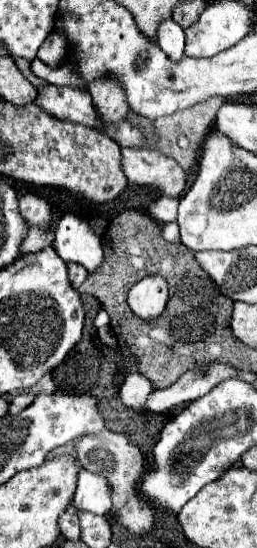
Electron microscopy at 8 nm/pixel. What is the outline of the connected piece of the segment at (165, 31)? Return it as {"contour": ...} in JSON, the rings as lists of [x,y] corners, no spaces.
{"contour":[[[166,17],[158,25],[156,41],[158,41],[160,49],[170,59],[180,59],[180,55],[184,55],[184,31],[182,31],[182,27],[172,17]]]}

